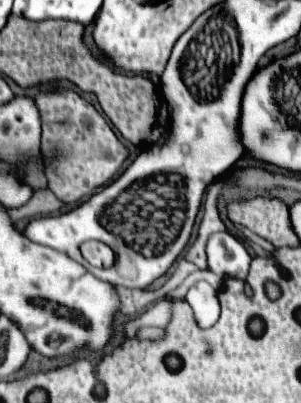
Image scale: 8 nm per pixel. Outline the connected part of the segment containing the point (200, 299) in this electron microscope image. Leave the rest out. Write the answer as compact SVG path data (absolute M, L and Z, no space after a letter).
M199 281L192 286L185 296L186 302L191 306L194 317L201 328L214 325L221 312L217 292L205 281Z

